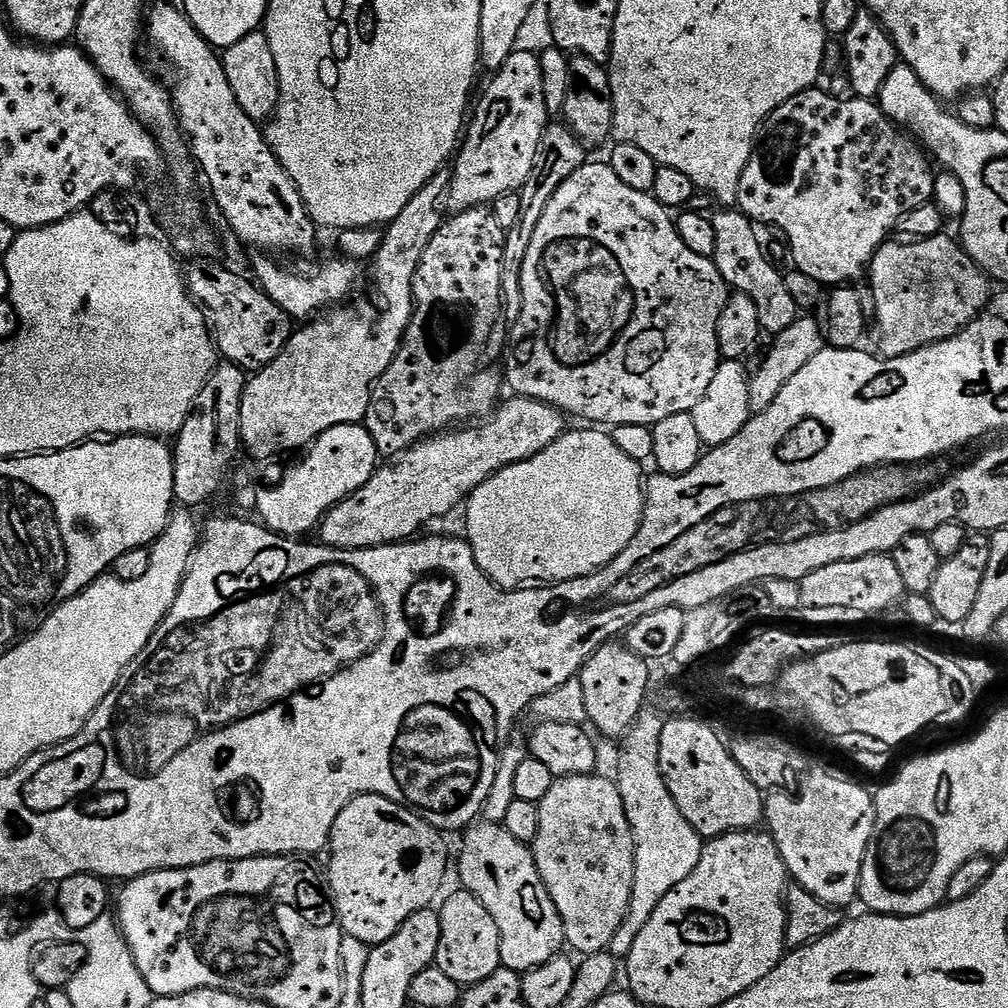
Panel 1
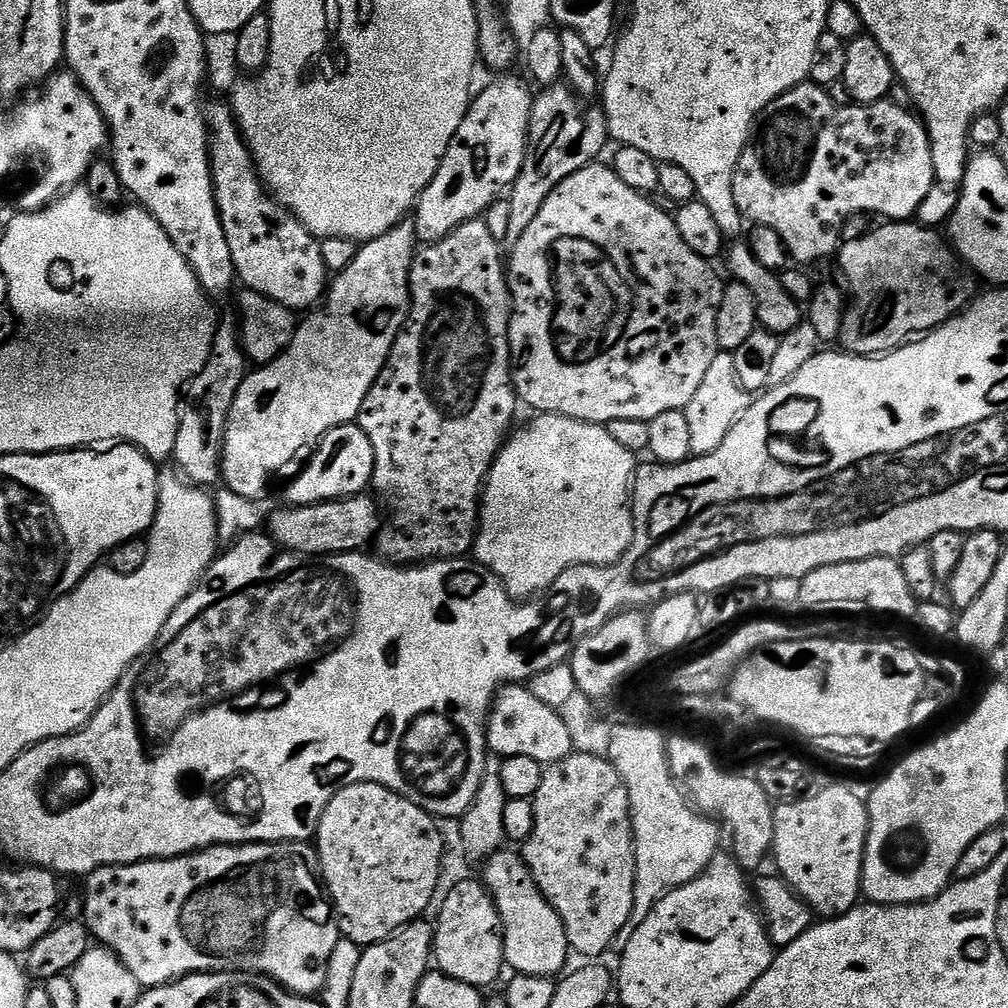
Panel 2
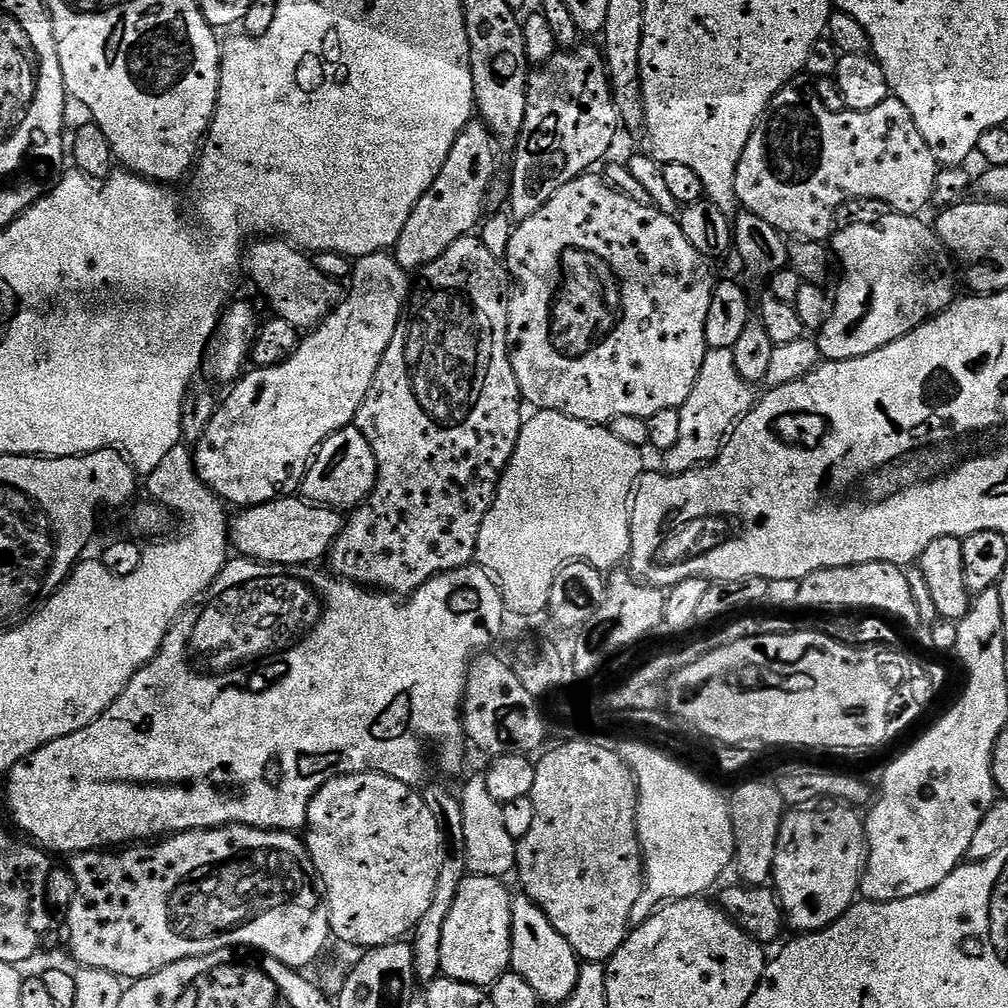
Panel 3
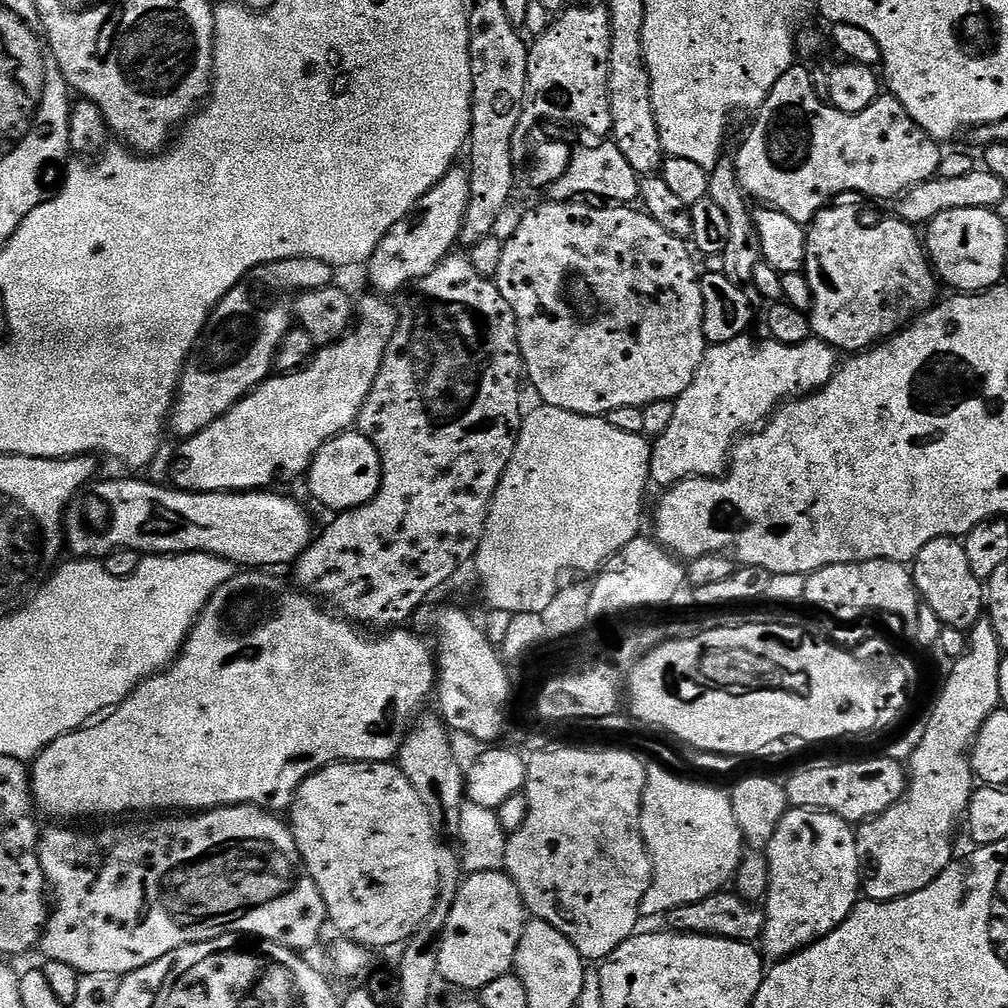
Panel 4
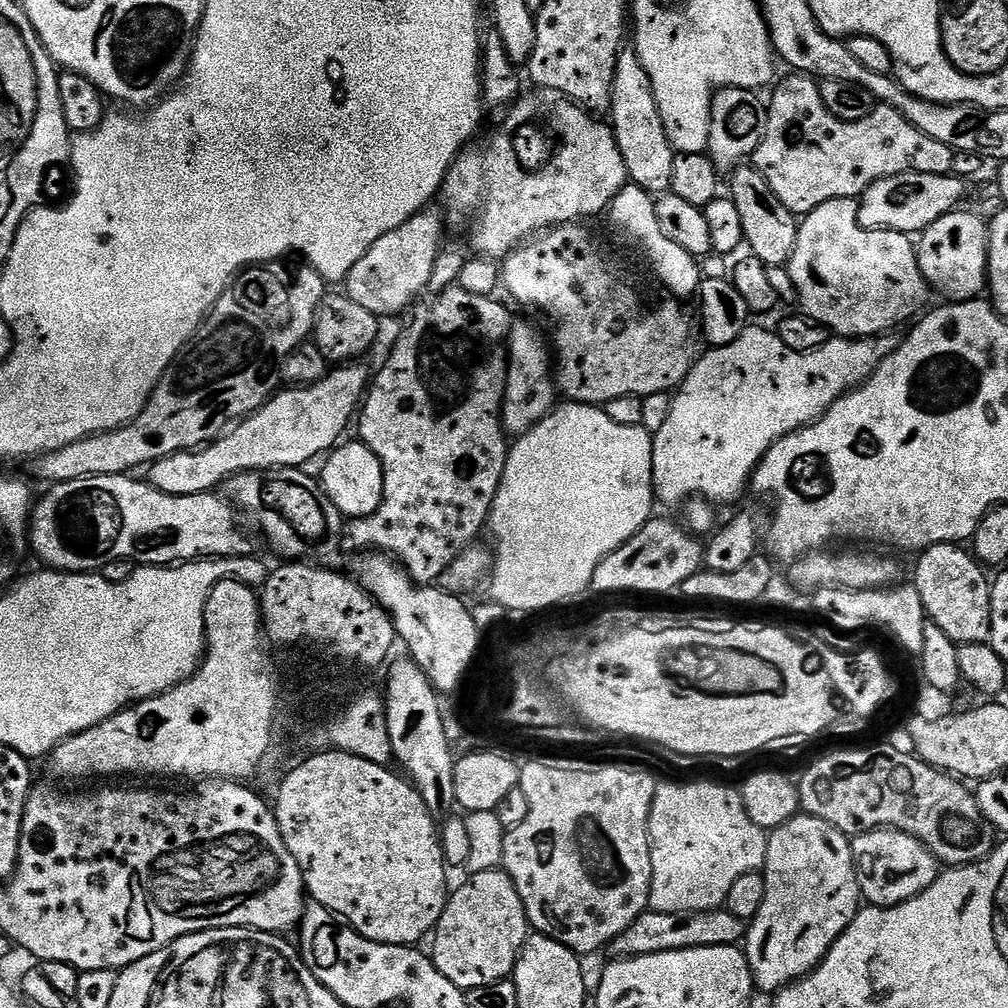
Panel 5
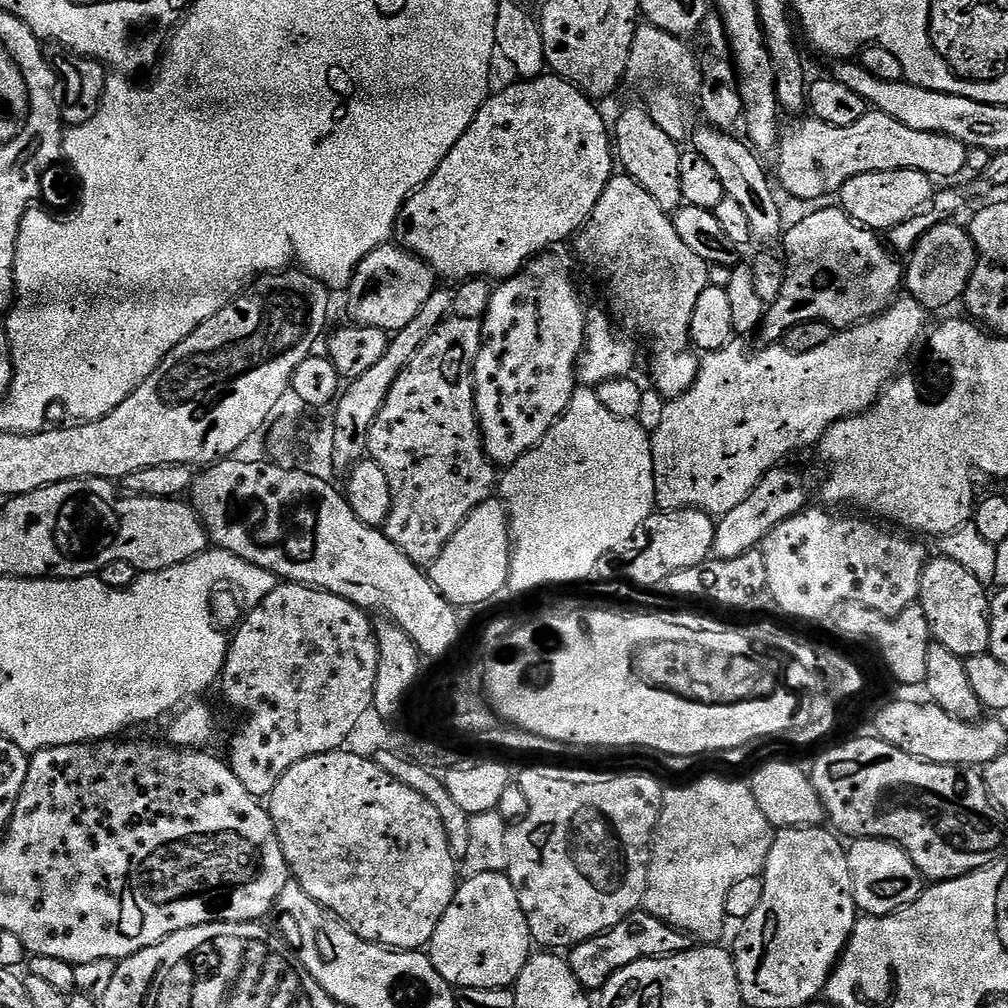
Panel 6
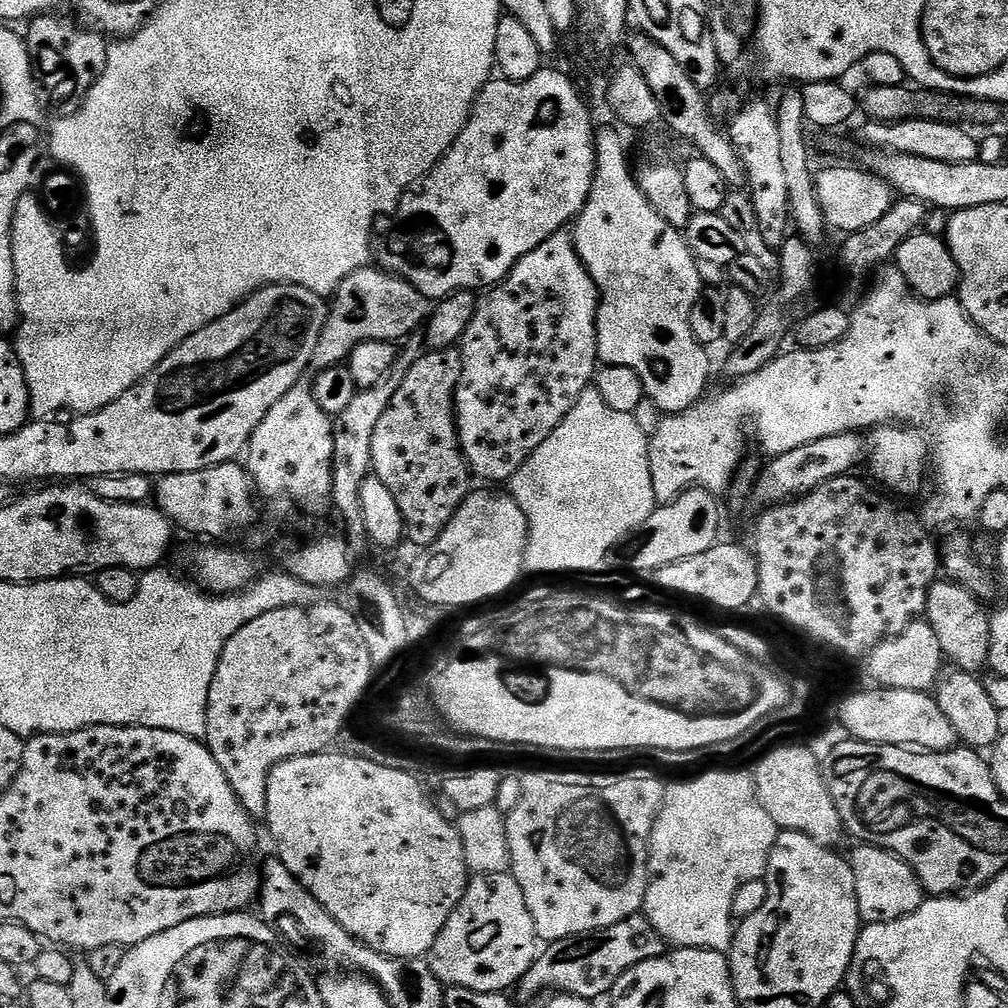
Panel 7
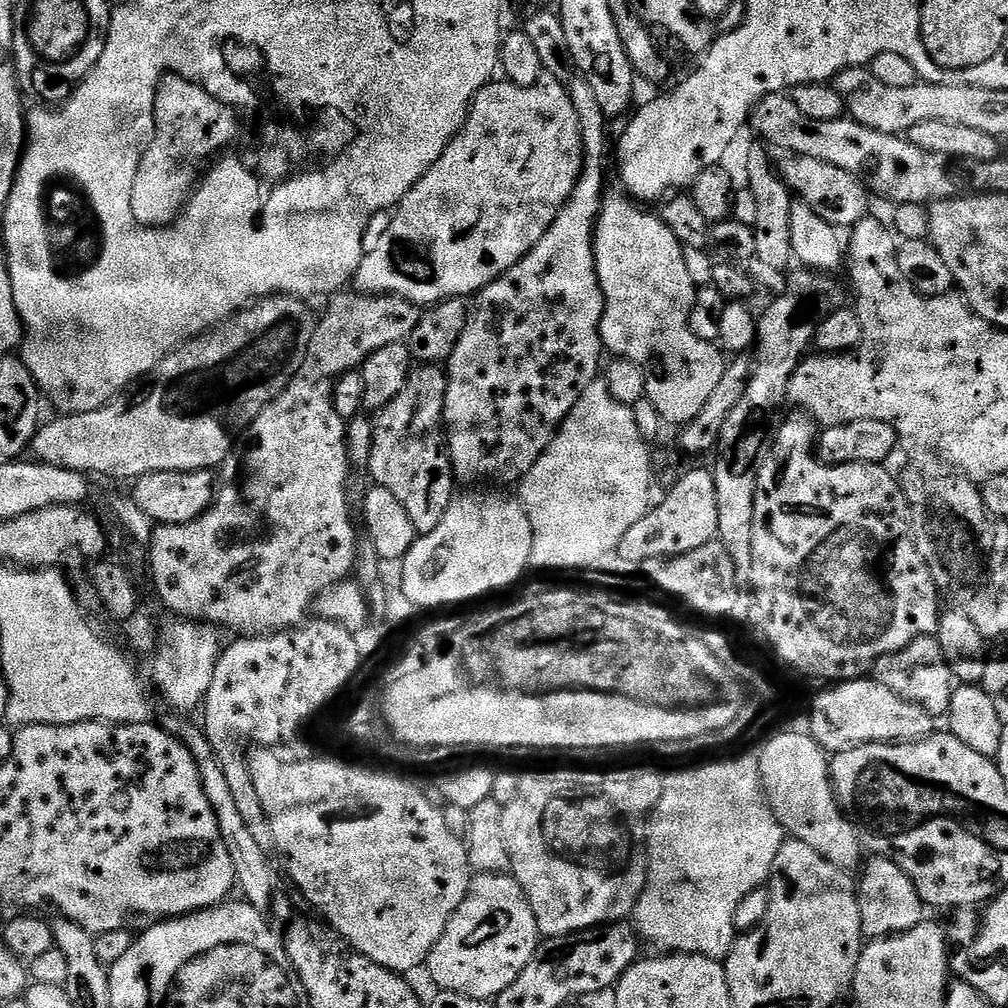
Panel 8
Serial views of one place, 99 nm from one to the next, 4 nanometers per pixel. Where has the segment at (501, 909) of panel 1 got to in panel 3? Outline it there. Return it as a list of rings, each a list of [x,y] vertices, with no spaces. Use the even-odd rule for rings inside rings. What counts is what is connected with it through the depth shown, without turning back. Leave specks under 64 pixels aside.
[[[517,895],[512,902],[511,971],[526,978],[526,982],[530,982],[534,989],[534,994],[538,994],[545,1005],[557,1006],[574,993],[581,963],[570,942],[566,942],[566,938],[562,938],[562,934],[554,930],[547,914],[527,896]]]

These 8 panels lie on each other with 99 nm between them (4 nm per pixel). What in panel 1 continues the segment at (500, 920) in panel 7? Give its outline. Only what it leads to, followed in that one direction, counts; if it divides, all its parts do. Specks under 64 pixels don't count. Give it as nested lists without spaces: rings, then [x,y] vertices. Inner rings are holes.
[[[457,890],[444,905],[439,905],[442,938],[438,942],[438,950],[434,961],[435,967],[454,978],[461,986],[471,986],[490,978],[502,967],[500,963],[500,935],[498,926],[494,926],[494,918],[486,911],[486,906],[478,902],[474,894]]]

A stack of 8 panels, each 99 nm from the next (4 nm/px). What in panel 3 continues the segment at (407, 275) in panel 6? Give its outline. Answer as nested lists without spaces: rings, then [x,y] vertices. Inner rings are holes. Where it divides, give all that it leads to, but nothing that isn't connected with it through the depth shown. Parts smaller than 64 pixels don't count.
[[[470,122],[460,131],[438,178],[434,178],[430,190],[422,194],[398,238],[394,255],[401,268],[423,268],[444,253],[451,242],[469,235],[477,227],[482,204],[485,204],[487,192],[495,179],[496,160],[492,144],[494,137],[483,123]]]

